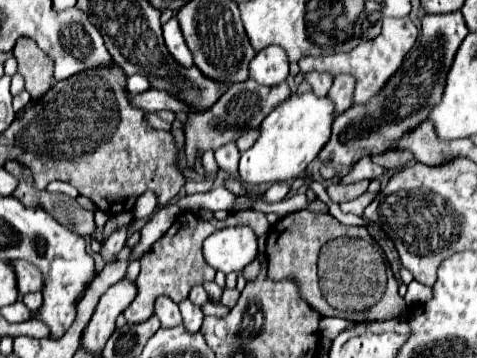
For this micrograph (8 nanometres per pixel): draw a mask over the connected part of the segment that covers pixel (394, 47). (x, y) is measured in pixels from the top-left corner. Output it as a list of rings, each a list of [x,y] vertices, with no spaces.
[[[408,17],[386,19],[382,33],[378,37],[374,37],[370,41],[362,41],[350,53],[334,53],[334,55],[326,55],[326,57],[302,57],[298,61],[298,65],[300,65],[302,73],[320,71],[320,73],[328,73],[332,77],[352,75],[356,81],[352,103],[354,105],[366,105],[388,83],[388,79],[402,67],[402,61],[408,55],[408,51],[414,47],[416,39],[418,39],[418,29]]]

